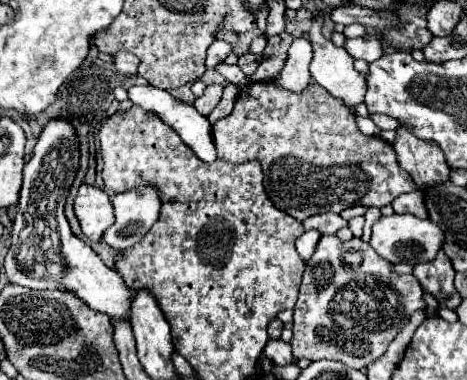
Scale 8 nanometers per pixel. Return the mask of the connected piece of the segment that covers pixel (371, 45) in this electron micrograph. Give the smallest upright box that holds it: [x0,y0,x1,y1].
[345,36,383,62]

